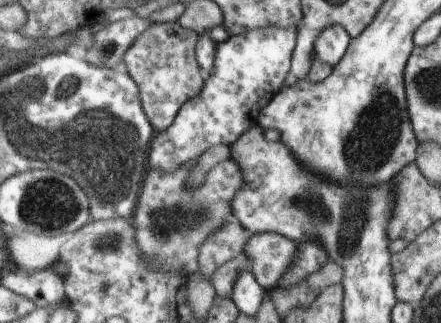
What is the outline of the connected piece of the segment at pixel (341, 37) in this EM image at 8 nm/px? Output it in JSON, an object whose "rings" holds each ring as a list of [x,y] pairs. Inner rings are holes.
{"rings":[[[330,25],[323,29],[314,43],[314,59],[335,67],[349,46],[350,38],[341,25]]]}

